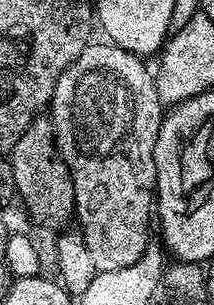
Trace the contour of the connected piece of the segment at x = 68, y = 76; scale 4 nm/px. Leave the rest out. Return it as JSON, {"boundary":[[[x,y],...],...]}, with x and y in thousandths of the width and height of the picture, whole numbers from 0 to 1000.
{"boundary":[[[421,138],[421,144],[397,154],[369,177],[369,190],[350,190],[350,203],[336,216],[299,236],[276,256],[276,269],[257,282],[248,298],[248,325],[238,331],[238,357],[248,354],[248,370],[238,370],[238,390],[248,397],[248,439],[266,452],[266,492],[276,508],[294,518],[294,531],[313,544],[313,557],[332,570],[332,597],[341,600],[341,620],[350,623],[350,721],[355,731],[379,731],[369,738],[369,757],[397,774],[397,790],[407,793],[407,833],[425,833],[425,846],[444,856],[444,872],[453,889],[509,889],[509,885],[570,885],[575,875],[617,872],[631,859],[645,859],[654,839],[673,826],[673,813],[687,807],[687,793],[706,777],[706,757],[696,757],[696,721],[706,734],[706,711],[724,695],[724,633],[734,623],[734,561],[724,557],[724,452],[743,439],[743,413],[752,410],[752,384],[762,377],[762,344],[743,321],[743,308],[729,302],[729,269],[720,262],[720,239],[710,233],[678,226],[682,200],[664,187],[640,184],[621,170],[598,170],[575,164],[556,148],[523,138],[486,138],[491,144],[453,144],[453,138]]]}

